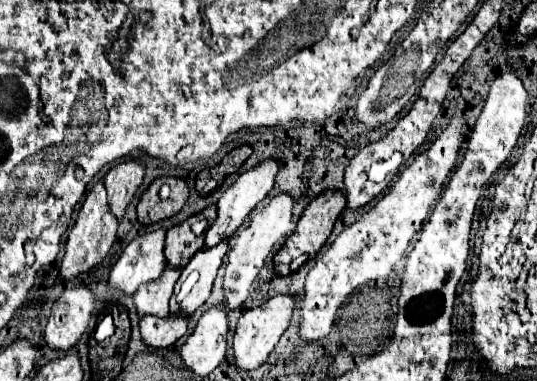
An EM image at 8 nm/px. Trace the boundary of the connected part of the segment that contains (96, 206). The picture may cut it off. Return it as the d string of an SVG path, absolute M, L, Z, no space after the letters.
M98 182L98 184L94 184L92 192L88 192L88 196L84 200L84 206L78 212L76 224L68 234L66 254L64 254L62 264L60 264L60 280L68 282L68 280L74 280L80 274L90 272L92 268L96 268L110 254L110 248L116 240L116 228L118 228L118 220L112 218L112 212L108 208L104 182Z

